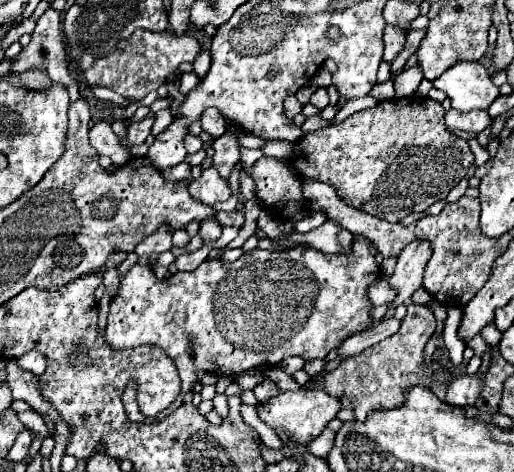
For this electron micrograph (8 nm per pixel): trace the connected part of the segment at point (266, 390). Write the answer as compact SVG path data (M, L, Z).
M264 377L262 383L258 383L252 391L254 391L254 395L256 395L258 401L266 401L268 397L274 397L276 393L280 393L278 385L276 385L272 379L268 379L268 377Z

